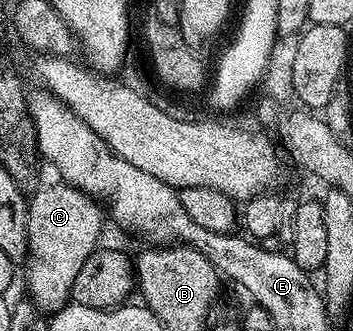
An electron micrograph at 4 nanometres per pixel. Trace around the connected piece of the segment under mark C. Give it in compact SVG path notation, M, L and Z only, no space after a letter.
M56 180L53 186L44 186L33 198L26 202L28 211L28 253L22 266L22 278L28 285L27 297L41 312L55 312L69 305L71 299L71 286L74 278L82 269L88 257L95 253L101 245L100 233L104 230L106 214L101 203L90 194L83 194L76 186L69 186L63 180Z

